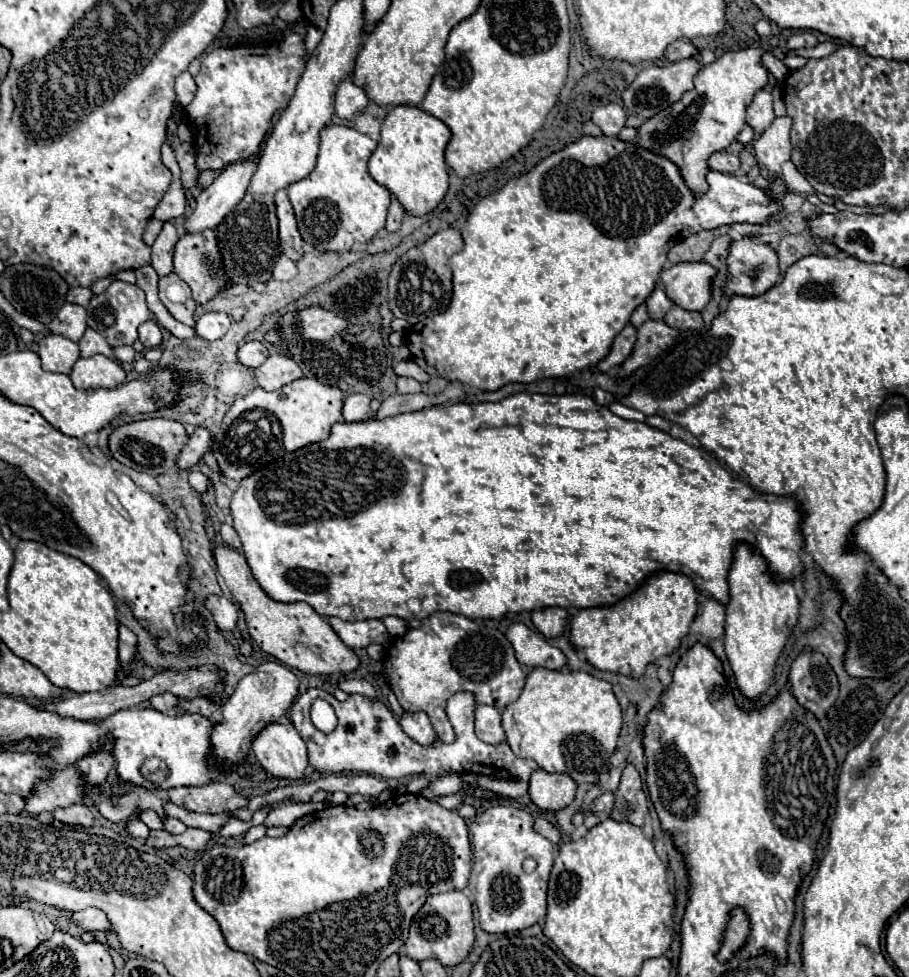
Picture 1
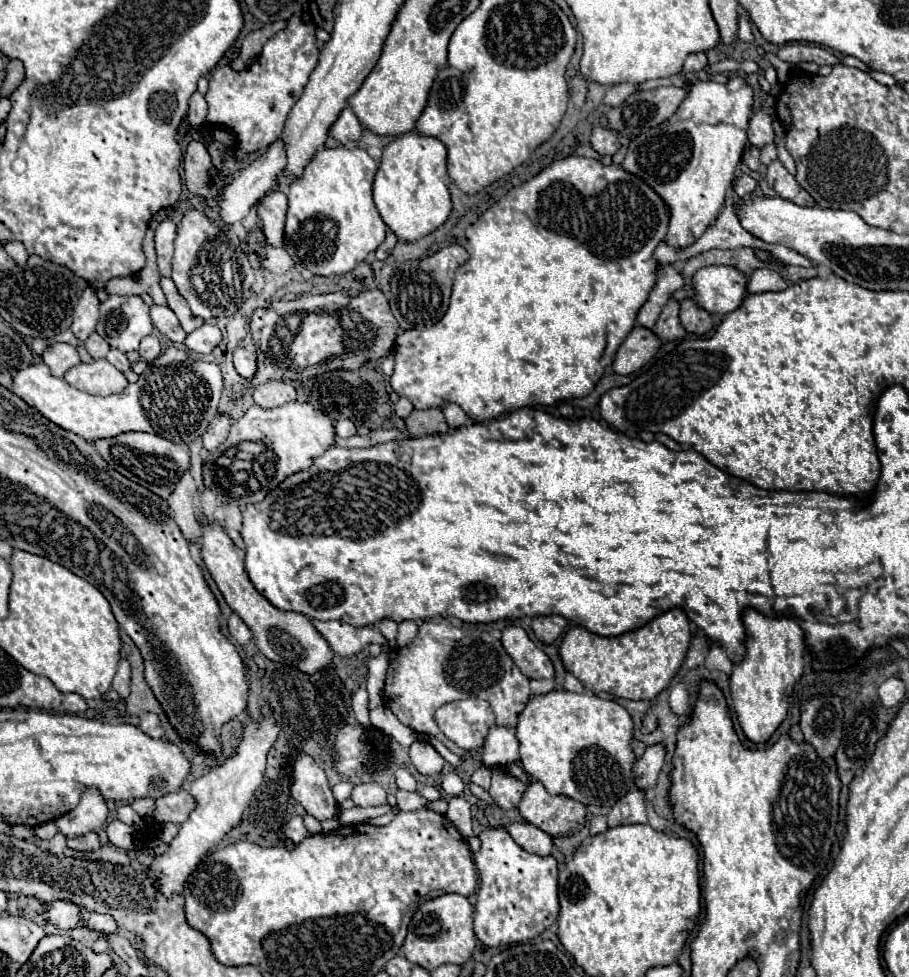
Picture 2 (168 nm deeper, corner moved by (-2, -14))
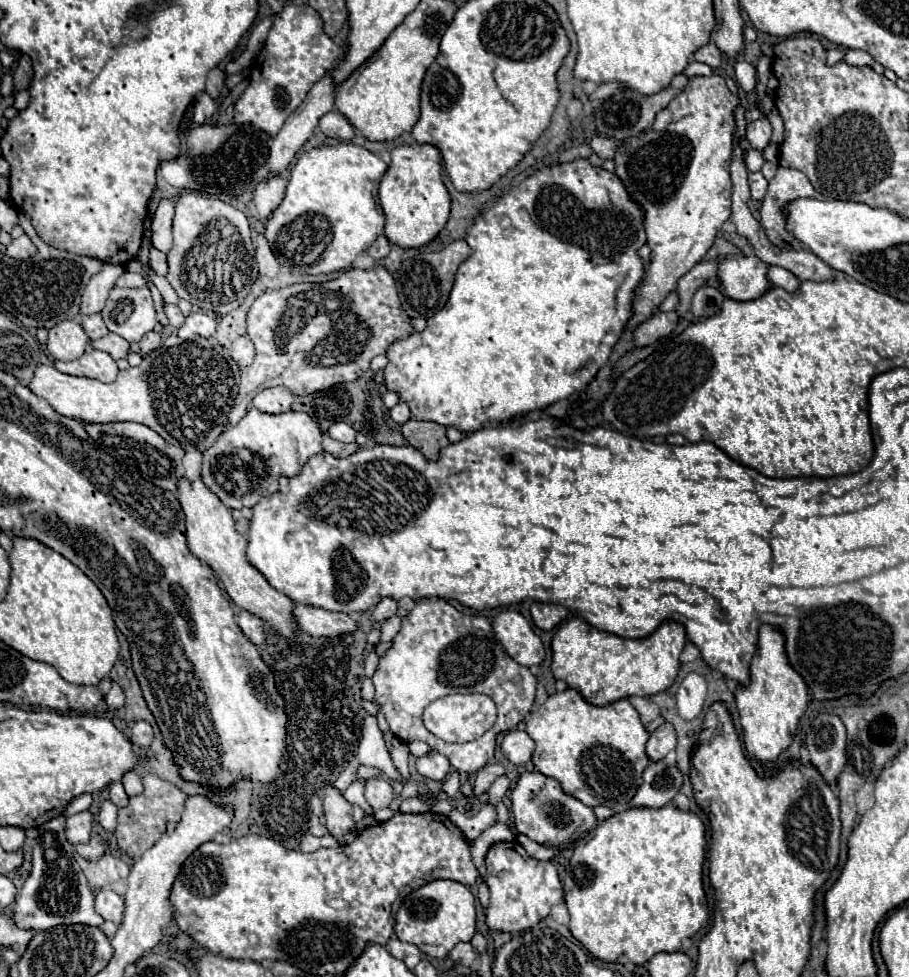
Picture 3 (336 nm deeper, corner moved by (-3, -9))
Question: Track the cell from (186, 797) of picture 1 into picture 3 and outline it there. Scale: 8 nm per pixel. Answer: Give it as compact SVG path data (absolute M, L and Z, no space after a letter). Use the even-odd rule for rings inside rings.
M151 773L143 775L143 787L145 789L141 795L131 797L129 805L119 809L119 827L115 833L119 849L125 851L133 859L141 857L143 851L151 849L161 839L169 821L181 819L181 815L185 811L185 799L187 799L187 795L179 787L175 787L173 783L169 783L157 775L151 775Z

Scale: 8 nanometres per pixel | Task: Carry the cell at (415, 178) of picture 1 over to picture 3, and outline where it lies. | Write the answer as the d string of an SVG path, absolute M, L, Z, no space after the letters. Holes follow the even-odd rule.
M399 145L391 151L391 163L379 185L379 203L385 213L385 237L399 247L429 243L447 223L451 197L443 183L443 159L435 145Z

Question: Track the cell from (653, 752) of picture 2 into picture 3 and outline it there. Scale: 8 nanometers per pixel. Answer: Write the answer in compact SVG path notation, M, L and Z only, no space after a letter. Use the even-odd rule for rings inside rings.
M663 723L661 727L657 727L657 729L649 735L645 753L647 753L647 757L649 757L651 761L661 761L669 751L675 749L675 743L677 743L677 737L675 737L673 725Z

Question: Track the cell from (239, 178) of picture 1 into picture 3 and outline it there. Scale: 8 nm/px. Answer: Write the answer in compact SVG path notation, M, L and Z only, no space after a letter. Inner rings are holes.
M329 73L311 87L311 91L307 93L307 97L303 99L303 103L287 117L285 125L281 127L281 131L273 137L273 145L269 149L269 157L267 157L267 167L269 167L269 177L275 177L275 175L281 175L289 163L293 161L293 157L297 155L297 151L303 147L303 143L313 135L313 129L317 127L317 121L333 109L333 101L335 101L335 85L331 83L329 79Z

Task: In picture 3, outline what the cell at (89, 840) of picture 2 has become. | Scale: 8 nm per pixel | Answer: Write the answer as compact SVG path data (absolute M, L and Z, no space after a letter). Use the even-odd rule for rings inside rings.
M95 833L95 835L91 835L89 843L75 845L75 851L77 851L81 857L85 857L85 859L95 861L95 859L99 859L99 857L107 851L107 841L105 841L101 835Z

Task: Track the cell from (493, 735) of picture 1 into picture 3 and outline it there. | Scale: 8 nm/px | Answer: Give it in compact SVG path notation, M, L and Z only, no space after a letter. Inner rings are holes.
M519 729L509 731L509 733L503 737L503 741L501 741L501 751L503 751L503 755L505 755L511 763L515 763L515 765L527 763L527 761L531 759L531 755L533 755L533 749L535 749L533 739L531 739L525 731L519 731Z

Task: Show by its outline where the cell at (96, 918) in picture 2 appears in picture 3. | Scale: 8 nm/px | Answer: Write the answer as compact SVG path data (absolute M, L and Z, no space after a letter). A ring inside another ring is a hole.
M101 889L97 895L95 895L95 911L105 919L105 921L113 921L113 923L121 923L123 919L123 909L125 909L125 903L123 899L111 891L111 889Z

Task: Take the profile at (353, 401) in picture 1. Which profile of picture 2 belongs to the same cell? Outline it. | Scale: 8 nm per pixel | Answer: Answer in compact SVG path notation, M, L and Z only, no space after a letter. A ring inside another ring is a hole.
M350 420L336 422L334 424L334 430L336 430L336 436L340 436L340 438L348 438L348 436L354 436L356 434L356 426Z

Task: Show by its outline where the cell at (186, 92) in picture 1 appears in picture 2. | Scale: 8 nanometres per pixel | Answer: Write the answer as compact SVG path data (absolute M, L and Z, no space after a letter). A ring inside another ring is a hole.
M194 92L190 98L190 108L188 108L188 120L192 126L202 126L206 120L206 112L208 112L208 104L204 100L204 96L200 92Z

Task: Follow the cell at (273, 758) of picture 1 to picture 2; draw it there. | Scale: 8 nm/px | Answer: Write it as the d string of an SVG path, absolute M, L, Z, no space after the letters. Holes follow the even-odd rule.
M306 754L294 756L292 764L292 798L316 820L330 820L338 814L338 804L330 790L324 770Z

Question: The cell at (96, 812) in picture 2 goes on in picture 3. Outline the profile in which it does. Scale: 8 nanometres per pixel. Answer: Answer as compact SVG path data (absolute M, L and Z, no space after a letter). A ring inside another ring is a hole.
M81 811L75 813L71 817L67 817L67 825L65 825L65 835L67 839L77 845L77 843L87 843L91 837L91 825L93 825L95 815L91 811Z

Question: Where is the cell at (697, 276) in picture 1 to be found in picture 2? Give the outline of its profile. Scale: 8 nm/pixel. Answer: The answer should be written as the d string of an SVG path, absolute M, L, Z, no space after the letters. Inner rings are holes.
M706 266L692 278L696 300L710 314L728 314L742 306L748 276L734 266Z

